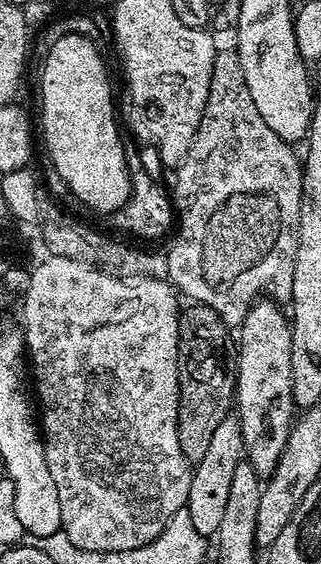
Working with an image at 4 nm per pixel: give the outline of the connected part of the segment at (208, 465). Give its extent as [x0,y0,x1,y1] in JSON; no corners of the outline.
[186,416,244,539]

